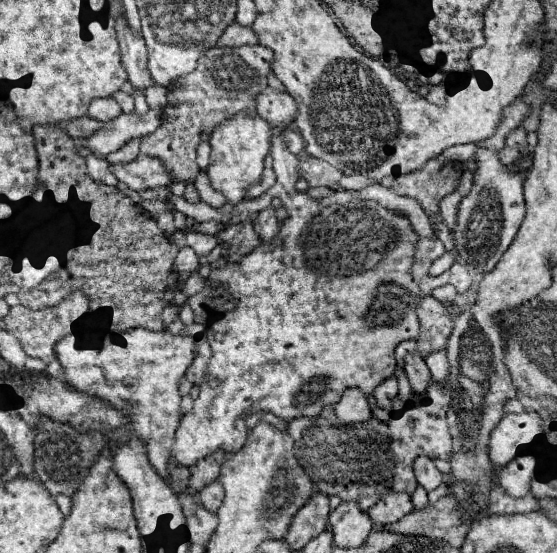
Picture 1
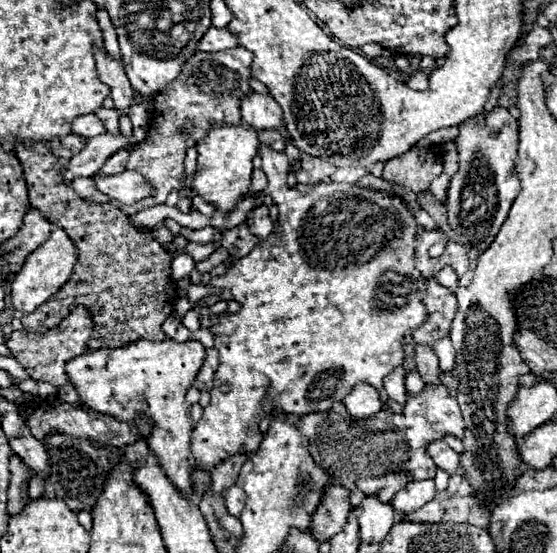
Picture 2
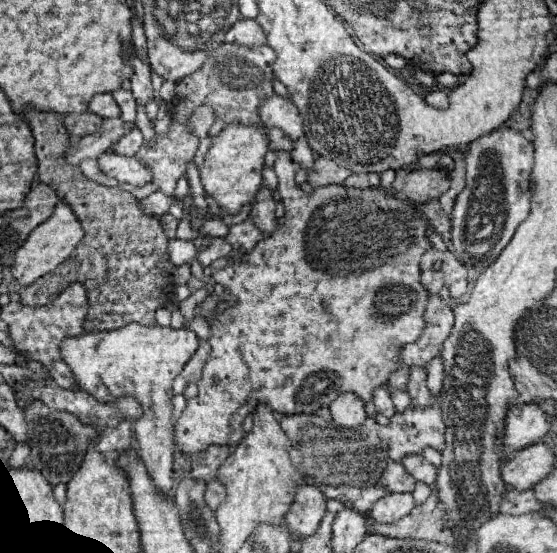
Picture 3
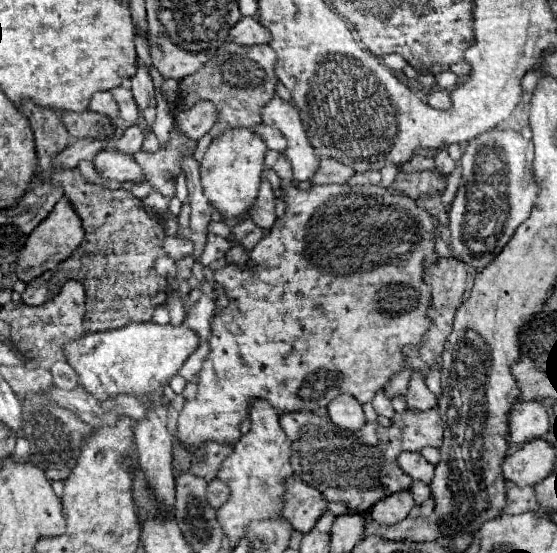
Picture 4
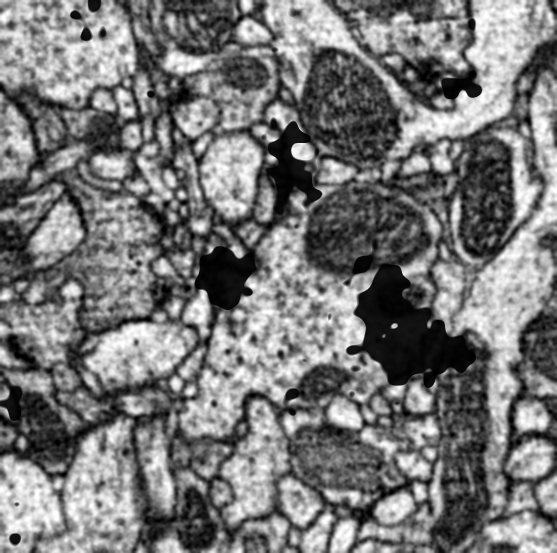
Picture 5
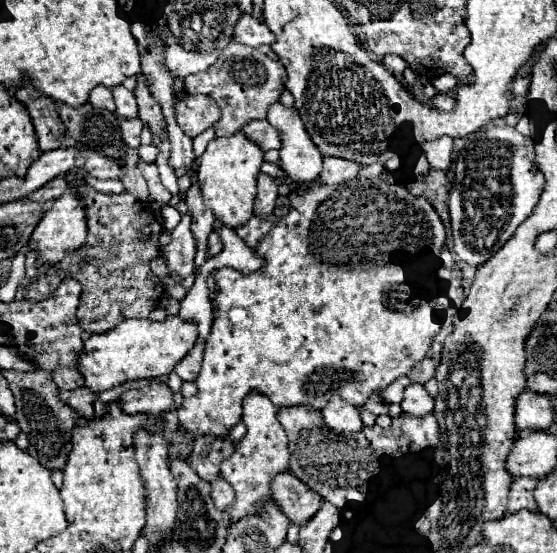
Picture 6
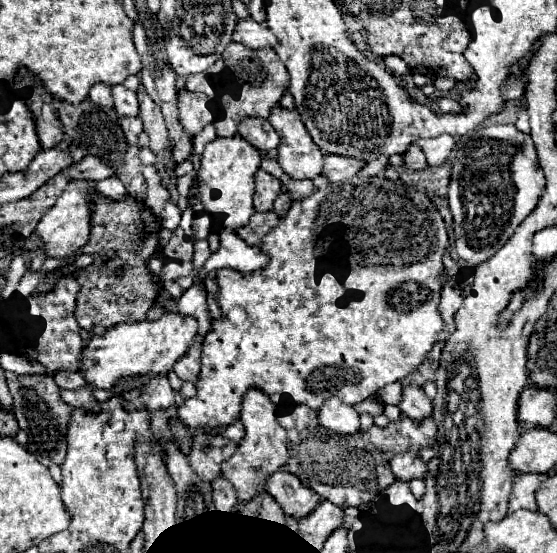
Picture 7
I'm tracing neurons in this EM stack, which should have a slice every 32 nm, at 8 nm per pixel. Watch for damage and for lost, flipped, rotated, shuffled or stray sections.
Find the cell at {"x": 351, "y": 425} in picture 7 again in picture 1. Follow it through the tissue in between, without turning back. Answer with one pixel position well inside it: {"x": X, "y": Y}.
{"x": 353, "y": 409}

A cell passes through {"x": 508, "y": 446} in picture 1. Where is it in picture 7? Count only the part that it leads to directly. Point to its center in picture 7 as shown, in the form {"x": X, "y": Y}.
{"x": 538, "y": 407}

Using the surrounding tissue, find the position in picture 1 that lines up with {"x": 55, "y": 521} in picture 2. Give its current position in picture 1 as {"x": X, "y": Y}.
{"x": 32, "y": 497}

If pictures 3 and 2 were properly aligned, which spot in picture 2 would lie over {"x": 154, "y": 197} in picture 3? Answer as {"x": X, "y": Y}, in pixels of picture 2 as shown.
{"x": 147, "y": 210}

